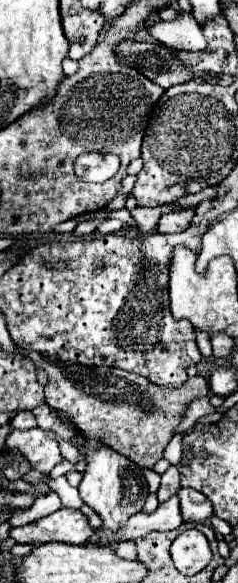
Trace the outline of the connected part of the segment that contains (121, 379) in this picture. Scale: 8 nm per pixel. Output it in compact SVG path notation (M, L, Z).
M43 357L41 369L49 379L45 385L45 403L49 407L65 411L85 439L103 437L119 453L125 453L147 469L153 469L163 457L189 403L209 393L209 385L201 375L189 377L177 389L165 389L143 375L117 367L85 367L73 361Z

